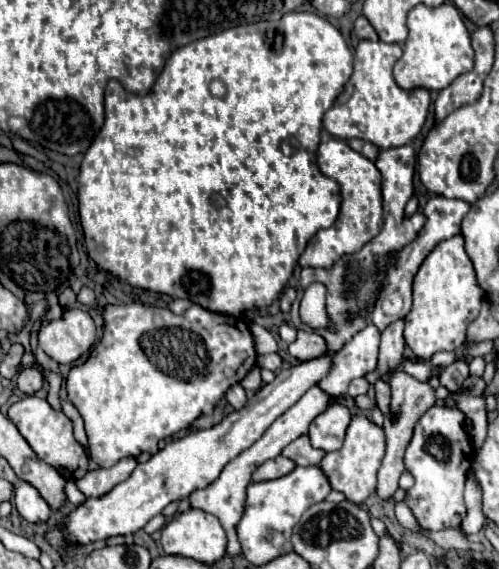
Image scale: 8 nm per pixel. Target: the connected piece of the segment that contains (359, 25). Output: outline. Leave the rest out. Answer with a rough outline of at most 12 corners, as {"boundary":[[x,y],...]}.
{"boundary":[[366,17],[354,21],[354,33],[358,39],[378,41],[374,27]]}

